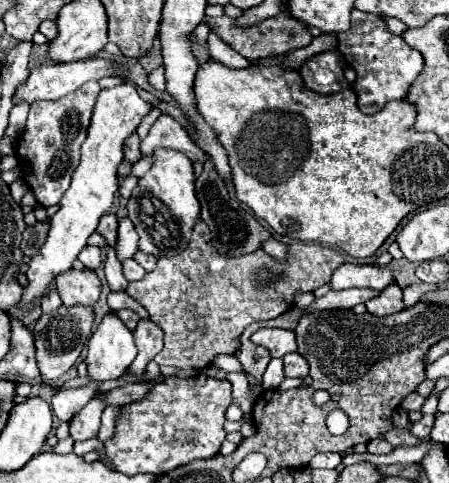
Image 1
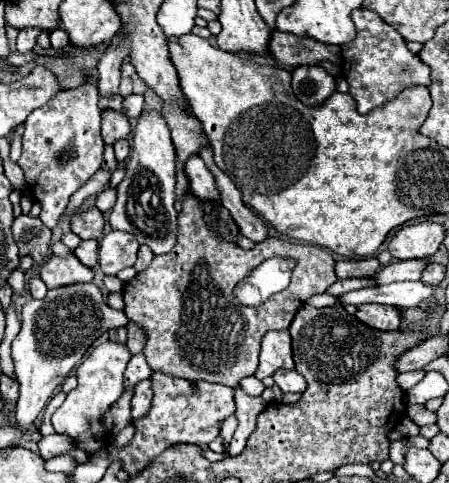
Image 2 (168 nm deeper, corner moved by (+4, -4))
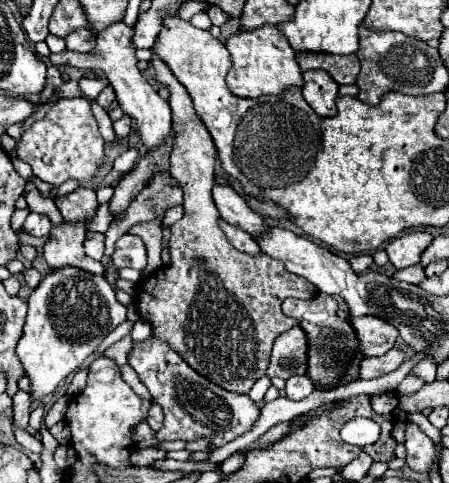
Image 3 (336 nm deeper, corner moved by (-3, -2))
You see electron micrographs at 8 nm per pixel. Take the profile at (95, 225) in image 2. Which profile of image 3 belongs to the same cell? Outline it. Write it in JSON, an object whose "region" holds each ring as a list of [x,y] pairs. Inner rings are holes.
{"region":[[[79,186],[77,190],[55,198],[55,206],[61,212],[61,216],[67,222],[85,222],[97,212],[97,200],[95,200],[95,190]]]}

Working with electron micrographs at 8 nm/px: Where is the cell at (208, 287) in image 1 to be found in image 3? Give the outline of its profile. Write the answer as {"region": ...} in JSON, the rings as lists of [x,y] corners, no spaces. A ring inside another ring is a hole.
{"region":[[[153,56],[153,68],[155,76],[161,84],[165,84],[171,92],[169,104],[173,110],[173,128],[175,128],[175,144],[171,152],[171,170],[169,174],[181,184],[185,192],[183,200],[183,218],[177,220],[171,226],[171,238],[169,238],[169,252],[171,252],[171,264],[155,270],[149,278],[137,284],[137,294],[135,294],[135,304],[143,320],[147,320],[153,326],[153,336],[165,340],[171,344],[173,350],[177,350],[183,360],[197,370],[201,376],[209,378],[217,386],[237,392],[237,394],[247,394],[255,380],[265,376],[265,370],[271,360],[271,348],[273,342],[279,334],[287,332],[289,328],[297,326],[297,320],[291,316],[285,316],[281,310],[281,302],[285,298],[301,298],[301,300],[311,300],[317,294],[317,288],[311,286],[301,276],[295,276],[285,270],[285,266],[263,254],[263,256],[249,256],[239,250],[235,250],[229,240],[225,238],[223,230],[217,226],[219,212],[215,208],[215,202],[211,198],[211,188],[213,188],[213,164],[215,164],[215,144],[211,134],[207,134],[207,128],[201,118],[197,118],[195,108],[191,106],[191,98],[183,84],[171,74],[165,62],[161,62],[157,56]],[[197,258],[203,258],[201,264],[197,264]]]}

